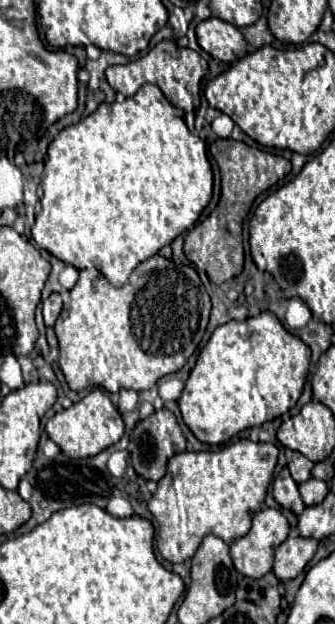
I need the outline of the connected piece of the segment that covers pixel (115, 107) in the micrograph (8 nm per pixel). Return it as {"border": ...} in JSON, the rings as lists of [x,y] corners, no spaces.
{"border":[[[143,84],[135,96],[129,96],[123,102],[113,102],[113,104],[103,102],[103,104],[99,104],[99,108],[93,114],[83,118],[79,124],[63,128],[55,136],[55,140],[49,144],[41,186],[43,186],[43,192],[45,192],[43,198],[41,198],[41,212],[37,214],[37,222],[31,228],[31,234],[33,234],[35,242],[37,242],[37,246],[47,250],[55,258],[75,266],[77,270],[97,268],[113,286],[123,286],[129,280],[129,274],[137,264],[141,264],[143,260],[157,254],[163,246],[171,244],[179,234],[183,234],[185,230],[189,230],[197,222],[201,210],[211,200],[213,172],[211,172],[211,164],[209,164],[206,142],[203,142],[199,136],[189,132],[183,118],[175,116],[175,108],[171,106],[171,102],[167,102],[163,92],[155,84]]]}

